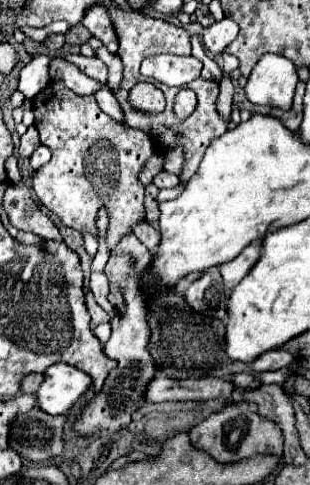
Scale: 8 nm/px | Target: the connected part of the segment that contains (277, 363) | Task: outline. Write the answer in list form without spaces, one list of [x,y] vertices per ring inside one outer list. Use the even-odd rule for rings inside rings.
[[[268,351],[268,353],[262,353],[258,359],[254,359],[254,361],[250,363],[250,367],[252,367],[254,371],[276,371],[276,369],[288,367],[290,363],[294,363],[294,359],[288,357],[288,353]]]

